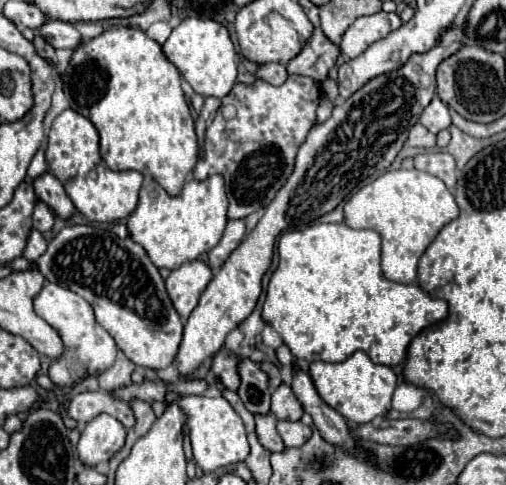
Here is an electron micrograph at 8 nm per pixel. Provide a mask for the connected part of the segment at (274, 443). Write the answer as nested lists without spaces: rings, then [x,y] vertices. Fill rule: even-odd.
[[[273,413],[269,415],[255,415],[257,421],[257,435],[259,441],[265,449],[269,449],[271,453],[281,453],[281,449],[285,449],[279,433],[277,433],[277,417],[273,417]]]

